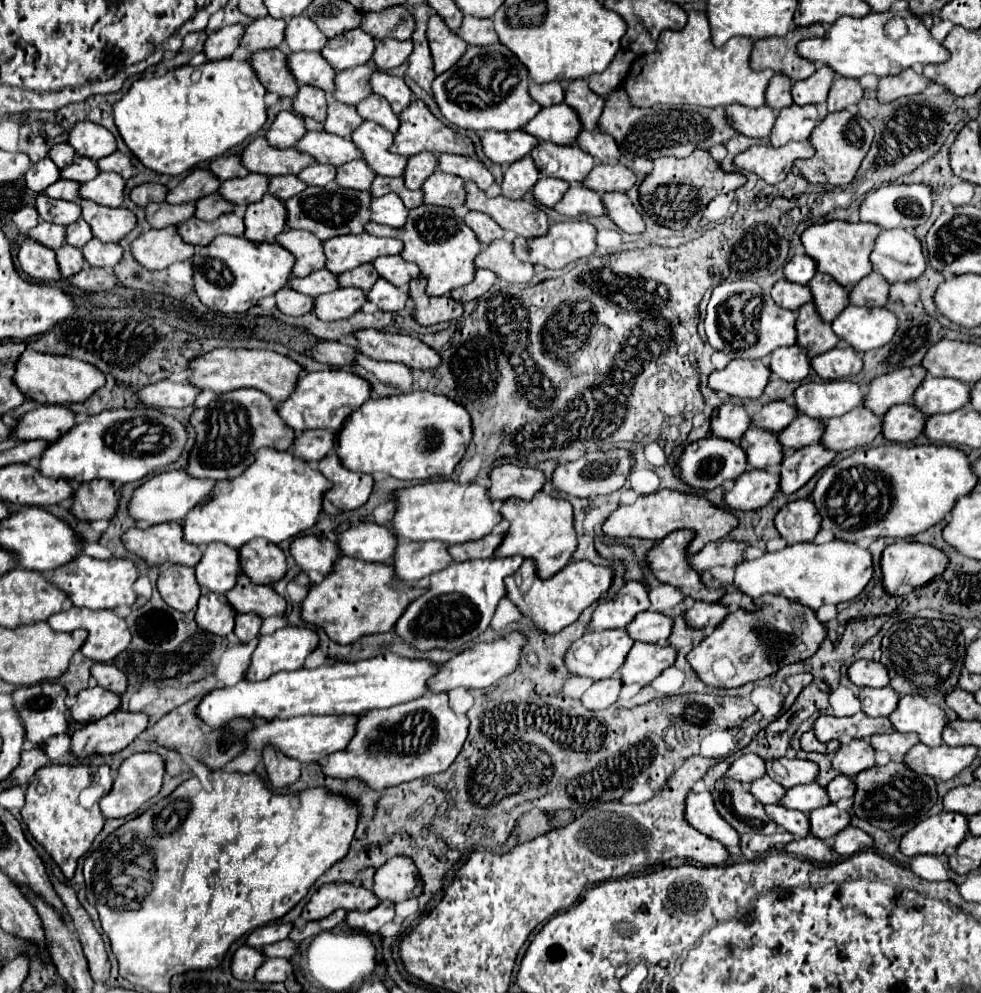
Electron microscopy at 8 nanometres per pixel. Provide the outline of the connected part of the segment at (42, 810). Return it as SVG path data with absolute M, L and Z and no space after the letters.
M47 764L35 772L35 780L29 782L25 790L25 805L20 814L23 822L27 824L33 838L51 854L57 862L65 878L73 878L77 868L77 860L91 848L95 836L103 830L105 818L99 812L99 806L85 810L79 804L79 792L87 786L103 786L109 790L113 786L113 774L109 766L91 766L91 764Z

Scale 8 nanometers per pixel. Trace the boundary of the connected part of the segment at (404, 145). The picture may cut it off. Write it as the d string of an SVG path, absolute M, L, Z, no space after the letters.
M413 100L413 102L399 114L399 122L401 122L401 126L399 126L399 130L395 132L393 146L389 148L389 150L395 152L395 154L407 156L407 158L413 156L415 152L423 152L423 150L429 150L429 152L433 152L433 154L443 154L443 152L451 152L451 150L465 150L467 156L473 156L473 154L475 154L473 142L471 142L465 134L461 134L461 132L457 132L457 130L445 126L441 120L437 120L437 118L429 112L429 108L425 106L423 100Z

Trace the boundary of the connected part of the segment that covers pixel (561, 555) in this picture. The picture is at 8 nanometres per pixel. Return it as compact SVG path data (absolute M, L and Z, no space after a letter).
M537 492L533 500L525 502L521 498L509 498L503 508L501 516L511 522L505 540L497 548L495 556L515 556L521 554L523 558L533 558L537 564L537 574L541 578L549 578L557 574L567 562L571 560L577 548L577 534L573 528L573 506L565 498L555 498L545 492Z

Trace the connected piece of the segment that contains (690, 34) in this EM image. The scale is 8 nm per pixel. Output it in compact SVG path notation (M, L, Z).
M689 12L687 26L681 30L663 30L659 36L657 50L633 60L629 74L625 76L621 90L627 92L633 106L647 108L653 104L693 104L693 106L729 106L729 104L743 104L747 108L759 108L765 104L765 88L773 76L771 70L753 72L749 68L749 54L753 42L747 38L731 38L725 46L715 48L711 44L709 20L703 12Z

